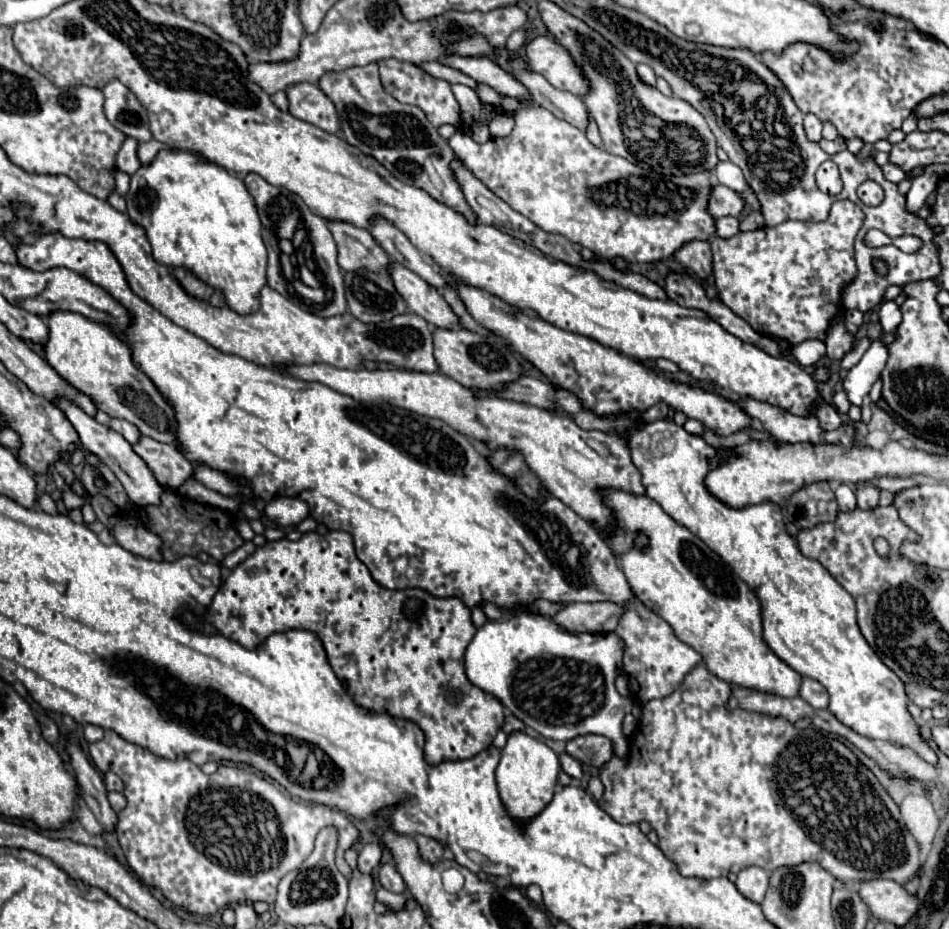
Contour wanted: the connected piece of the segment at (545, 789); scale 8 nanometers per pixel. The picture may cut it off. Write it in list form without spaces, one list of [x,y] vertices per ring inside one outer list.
[[[511,733],[507,745],[501,751],[501,761],[497,765],[497,789],[501,801],[515,823],[527,823],[537,817],[547,803],[553,799],[557,775],[559,775],[559,757],[541,741],[531,739],[527,733]]]

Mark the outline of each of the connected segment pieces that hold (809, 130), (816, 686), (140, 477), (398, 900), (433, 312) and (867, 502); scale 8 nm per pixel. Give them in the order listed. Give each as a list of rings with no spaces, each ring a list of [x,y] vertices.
[[[813,113],[805,115],[805,133],[807,133],[807,137],[811,141],[819,141],[821,139],[821,121]]]
[[[803,677],[801,699],[805,699],[815,709],[827,709],[827,705],[829,705],[829,693],[827,693],[827,689],[819,681],[809,679],[809,677]]]
[[[59,399],[55,401],[55,405],[59,405],[61,411],[65,411],[67,419],[73,423],[73,427],[77,429],[79,433],[79,439],[81,439],[81,445],[95,453],[113,473],[115,477],[121,481],[121,485],[125,487],[129,499],[137,505],[137,507],[147,507],[147,505],[159,505],[161,503],[161,495],[165,491],[165,487],[155,479],[153,471],[147,467],[147,463],[133,451],[133,447],[125,441],[125,437],[121,437],[119,433],[115,433],[113,429],[97,423],[93,417],[89,417],[87,413],[83,413],[79,407],[71,405],[67,399]]]
[[[379,889],[377,891],[377,901],[385,903],[393,913],[401,911],[405,907],[405,895],[397,895],[397,893],[391,893],[391,891],[385,891],[385,889]]]
[[[395,261],[389,263],[389,275],[409,311],[417,313],[431,325],[443,325],[445,329],[451,329],[457,323],[457,317],[443,295],[437,289],[431,289],[431,285],[427,285],[419,275]]]
[[[859,483],[855,487],[855,495],[861,509],[875,509],[879,505],[879,489],[873,483]]]

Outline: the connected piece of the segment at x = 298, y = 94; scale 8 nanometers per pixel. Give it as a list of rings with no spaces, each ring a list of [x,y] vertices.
[[[311,83],[295,85],[295,89],[287,89],[289,97],[289,113],[297,119],[313,123],[315,127],[327,133],[339,133],[339,117],[333,101]]]

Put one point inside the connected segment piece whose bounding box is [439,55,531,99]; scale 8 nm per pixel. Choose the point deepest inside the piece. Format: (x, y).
(482, 69)

